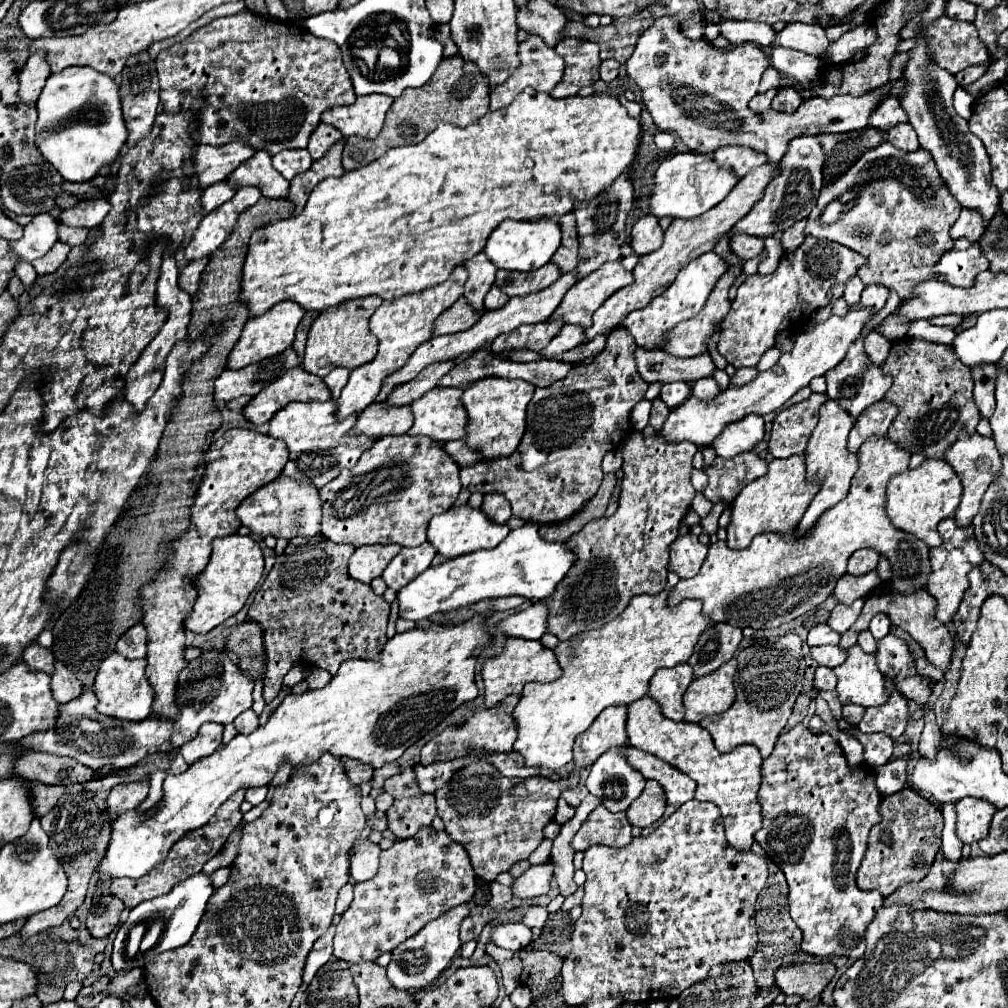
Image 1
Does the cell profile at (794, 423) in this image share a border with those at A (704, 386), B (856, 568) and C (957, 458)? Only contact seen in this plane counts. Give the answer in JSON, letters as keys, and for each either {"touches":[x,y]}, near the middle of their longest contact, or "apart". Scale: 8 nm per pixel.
{"A":"apart","B":"apart","C":"apart"}

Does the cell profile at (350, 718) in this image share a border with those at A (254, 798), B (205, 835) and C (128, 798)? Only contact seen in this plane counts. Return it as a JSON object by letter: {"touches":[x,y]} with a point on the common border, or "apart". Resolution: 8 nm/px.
{"A":{"touches":[256,787]},"B":{"touches":[179,840]},"C":{"touches":[127,809]}}

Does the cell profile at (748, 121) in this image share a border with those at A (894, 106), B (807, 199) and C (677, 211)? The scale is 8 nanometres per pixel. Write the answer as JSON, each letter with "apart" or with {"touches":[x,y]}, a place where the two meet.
{"A":{"touches":[876,105]},"B":{"touches":[790,141]},"C":{"touches":[697,151]}}

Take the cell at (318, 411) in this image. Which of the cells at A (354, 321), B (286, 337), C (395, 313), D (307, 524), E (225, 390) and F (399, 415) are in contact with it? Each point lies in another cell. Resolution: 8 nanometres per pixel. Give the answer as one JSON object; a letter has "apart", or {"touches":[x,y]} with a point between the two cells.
{"A":"apart","B":"apart","C":{"touches":[335,410]},"D":{"touches":[300,481]},"E":"apart","F":{"touches":[361,434]}}

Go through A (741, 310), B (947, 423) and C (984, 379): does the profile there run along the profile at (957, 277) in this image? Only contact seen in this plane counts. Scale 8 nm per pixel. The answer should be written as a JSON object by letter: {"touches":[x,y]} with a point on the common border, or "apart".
{"A":"apart","B":"apart","C":"apart"}

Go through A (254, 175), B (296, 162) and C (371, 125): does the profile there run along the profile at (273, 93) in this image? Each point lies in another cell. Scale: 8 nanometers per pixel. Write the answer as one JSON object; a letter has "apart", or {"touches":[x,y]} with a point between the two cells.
{"A":{"touches":[265,151]},"B":{"touches":[288,148]},"C":{"touches":[336,105]}}

